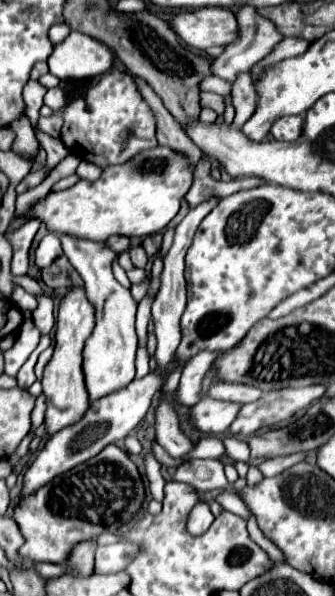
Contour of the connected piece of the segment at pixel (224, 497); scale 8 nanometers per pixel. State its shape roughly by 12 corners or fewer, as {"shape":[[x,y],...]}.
{"shape":[[224,491],[216,497],[224,509],[248,517],[246,503],[232,491]]}

